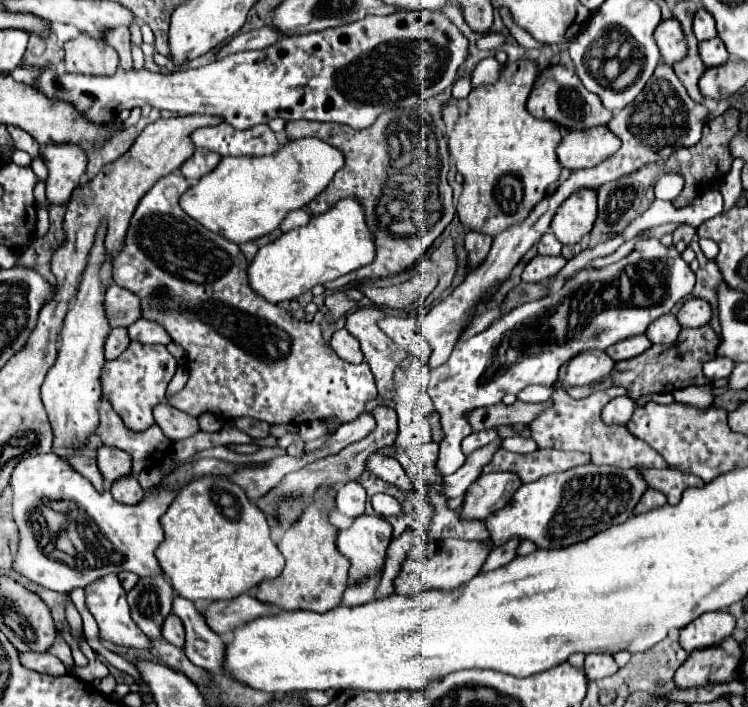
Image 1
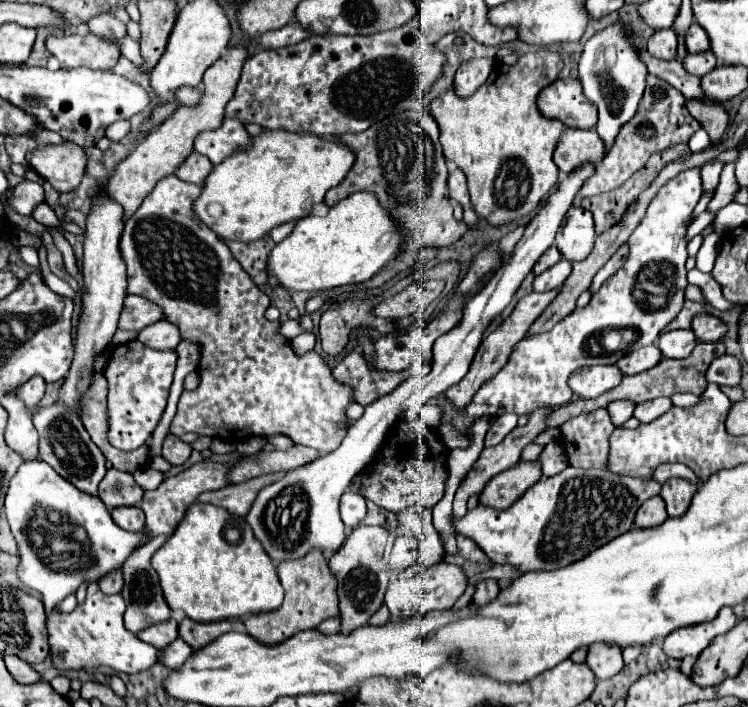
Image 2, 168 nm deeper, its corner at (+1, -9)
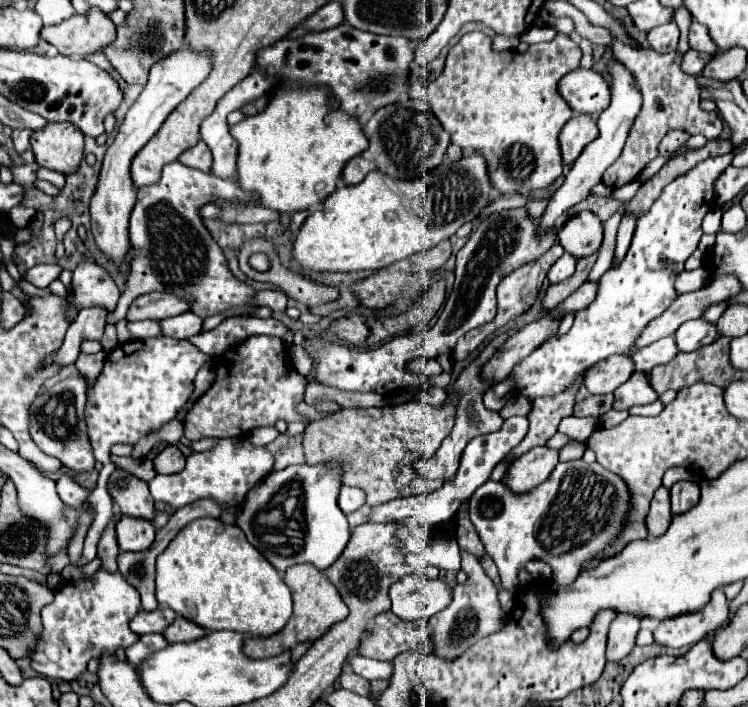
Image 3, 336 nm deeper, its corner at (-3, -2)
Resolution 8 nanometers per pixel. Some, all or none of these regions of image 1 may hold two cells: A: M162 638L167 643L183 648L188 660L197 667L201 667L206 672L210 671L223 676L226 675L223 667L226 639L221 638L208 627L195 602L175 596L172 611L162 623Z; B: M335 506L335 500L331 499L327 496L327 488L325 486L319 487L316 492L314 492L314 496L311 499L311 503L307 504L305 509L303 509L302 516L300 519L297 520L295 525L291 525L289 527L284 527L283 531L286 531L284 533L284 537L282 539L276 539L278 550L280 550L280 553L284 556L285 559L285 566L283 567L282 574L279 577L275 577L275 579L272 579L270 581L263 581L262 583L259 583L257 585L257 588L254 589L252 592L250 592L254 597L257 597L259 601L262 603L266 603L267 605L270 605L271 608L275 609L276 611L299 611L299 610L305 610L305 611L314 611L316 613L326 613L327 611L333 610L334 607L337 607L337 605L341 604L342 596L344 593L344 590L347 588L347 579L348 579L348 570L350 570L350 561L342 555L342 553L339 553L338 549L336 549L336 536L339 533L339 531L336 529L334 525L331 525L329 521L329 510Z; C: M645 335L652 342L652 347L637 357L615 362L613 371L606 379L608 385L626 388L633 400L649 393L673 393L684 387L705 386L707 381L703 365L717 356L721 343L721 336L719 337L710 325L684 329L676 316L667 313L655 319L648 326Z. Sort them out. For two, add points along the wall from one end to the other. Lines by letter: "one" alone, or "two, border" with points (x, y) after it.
A: two, border (171, 613), (173, 612), (176, 615), (183, 626), (183, 647)
B: one
C: two, border (683, 328), (673, 343), (652, 344)

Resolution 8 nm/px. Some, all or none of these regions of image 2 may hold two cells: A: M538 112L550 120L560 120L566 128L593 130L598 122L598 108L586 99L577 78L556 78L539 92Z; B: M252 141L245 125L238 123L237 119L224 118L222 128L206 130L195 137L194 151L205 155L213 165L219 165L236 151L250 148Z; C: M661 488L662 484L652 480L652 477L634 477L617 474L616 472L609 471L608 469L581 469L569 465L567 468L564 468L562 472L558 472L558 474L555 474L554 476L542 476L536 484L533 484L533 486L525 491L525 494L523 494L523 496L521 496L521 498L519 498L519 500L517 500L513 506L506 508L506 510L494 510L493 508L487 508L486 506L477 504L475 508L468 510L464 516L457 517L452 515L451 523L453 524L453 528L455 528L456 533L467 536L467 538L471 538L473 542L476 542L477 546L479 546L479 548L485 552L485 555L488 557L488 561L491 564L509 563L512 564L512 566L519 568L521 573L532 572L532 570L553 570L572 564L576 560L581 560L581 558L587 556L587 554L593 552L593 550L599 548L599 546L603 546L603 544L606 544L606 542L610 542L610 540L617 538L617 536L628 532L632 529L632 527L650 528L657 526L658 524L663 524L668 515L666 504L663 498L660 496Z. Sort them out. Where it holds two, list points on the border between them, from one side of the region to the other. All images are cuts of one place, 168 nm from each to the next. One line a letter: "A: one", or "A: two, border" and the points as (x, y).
A: one
B: one
C: two, border (659, 495), (649, 497), (636, 510), (633, 518), (634, 526)

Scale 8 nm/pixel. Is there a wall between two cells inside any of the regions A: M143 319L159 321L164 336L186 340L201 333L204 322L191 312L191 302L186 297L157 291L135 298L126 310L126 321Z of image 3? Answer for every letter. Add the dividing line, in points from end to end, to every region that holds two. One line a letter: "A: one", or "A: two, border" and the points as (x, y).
A: two, border (190, 312), (176, 314), (169, 318), (164, 318), (160, 322)

